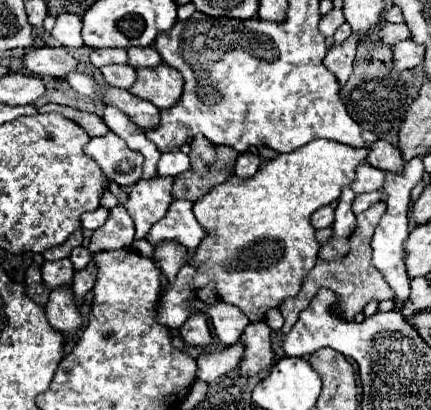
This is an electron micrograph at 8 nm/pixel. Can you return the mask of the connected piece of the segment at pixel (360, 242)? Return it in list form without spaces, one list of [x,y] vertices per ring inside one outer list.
[[[379,201],[375,203],[373,207],[369,207],[367,211],[359,213],[357,215],[357,229],[355,233],[351,235],[351,251],[347,253],[347,257],[341,257],[341,259],[335,259],[335,261],[317,261],[317,265],[309,271],[305,283],[303,283],[303,289],[301,293],[295,297],[295,299],[287,299],[281,303],[281,313],[285,317],[285,325],[281,329],[281,335],[287,335],[291,331],[291,327],[295,325],[299,313],[309,305],[309,301],[315,297],[315,293],[321,289],[321,287],[327,287],[327,289],[333,289],[335,293],[339,293],[339,309],[341,309],[341,315],[345,319],[353,319],[355,313],[363,311],[363,307],[371,301],[371,299],[377,299],[377,301],[383,301],[383,299],[395,299],[395,293],[393,289],[387,285],[387,281],[383,279],[383,275],[379,275],[379,271],[375,271],[375,267],[371,267],[371,235],[381,219],[385,211],[385,203]]]

